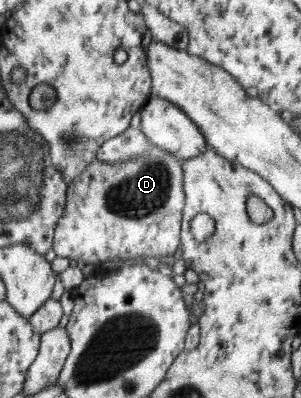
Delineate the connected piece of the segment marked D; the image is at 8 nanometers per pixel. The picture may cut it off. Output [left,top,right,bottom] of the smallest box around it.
[53,146,187,265]

